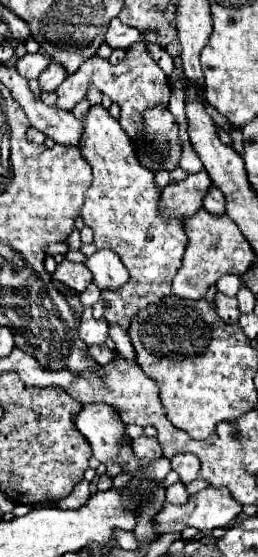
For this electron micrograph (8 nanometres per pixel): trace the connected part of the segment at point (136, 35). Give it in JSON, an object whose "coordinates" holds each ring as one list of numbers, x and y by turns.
{"coordinates":[[115,17,115,21,111,21,107,35,105,35,105,43,111,49,125,49,127,51,131,45,135,45,139,41,141,41,141,33,135,27,123,25,117,17]]}

